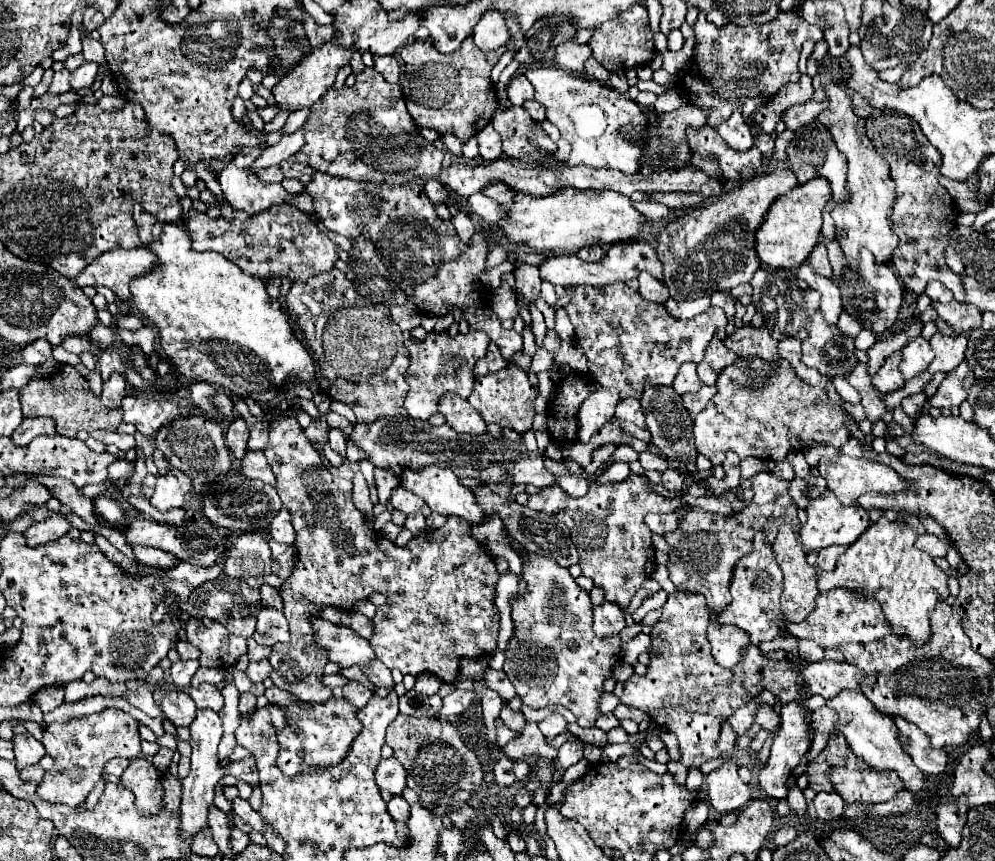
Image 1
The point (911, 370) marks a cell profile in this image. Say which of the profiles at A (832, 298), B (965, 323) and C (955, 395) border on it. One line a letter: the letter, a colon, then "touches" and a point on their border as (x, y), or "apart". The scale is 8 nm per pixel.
A: apart
B: apart
C: apart

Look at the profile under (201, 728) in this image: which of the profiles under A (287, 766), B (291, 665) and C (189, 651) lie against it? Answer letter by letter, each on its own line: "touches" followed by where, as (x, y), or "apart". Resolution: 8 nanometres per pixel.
A: apart
B: apart
C: apart

